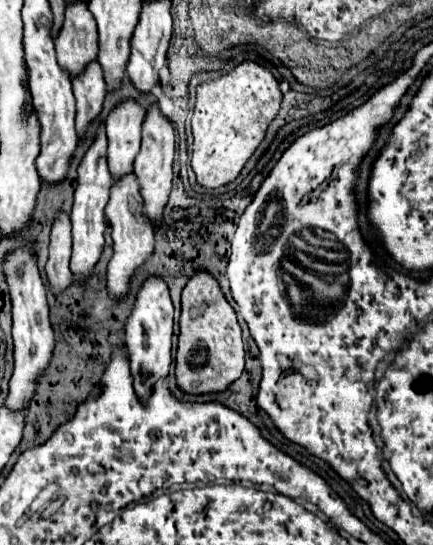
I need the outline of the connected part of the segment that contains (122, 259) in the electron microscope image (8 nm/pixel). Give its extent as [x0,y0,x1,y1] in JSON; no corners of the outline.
[104,172,154,298]

